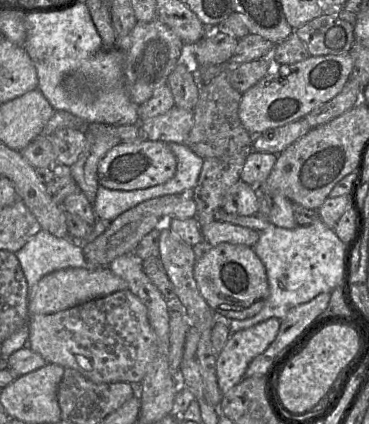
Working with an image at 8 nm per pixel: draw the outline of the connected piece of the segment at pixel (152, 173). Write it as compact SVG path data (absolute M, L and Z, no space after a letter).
M142 138L136 142L123 142L109 150L98 164L97 175L100 186L111 190L131 191L164 184L175 175L176 169L177 160L168 143Z

